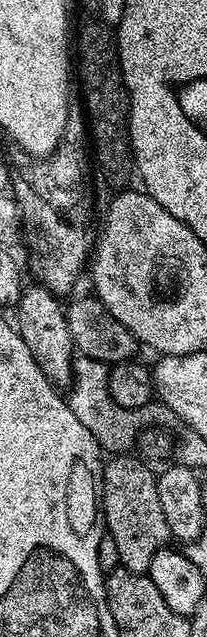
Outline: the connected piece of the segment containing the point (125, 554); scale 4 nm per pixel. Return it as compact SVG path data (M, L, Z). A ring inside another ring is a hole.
M113 455L104 462L101 471L101 512L107 536L115 539L119 547L120 568L132 573L148 574L151 559L170 544L167 518L159 504L159 491L154 470L149 470L141 461L129 457L133 455Z

